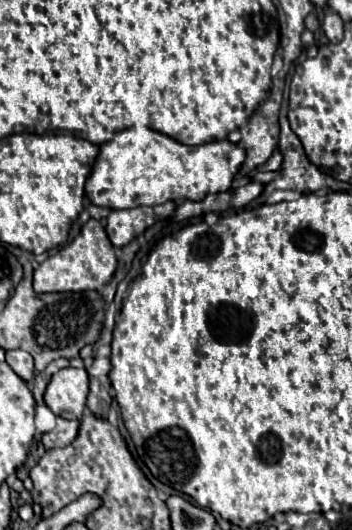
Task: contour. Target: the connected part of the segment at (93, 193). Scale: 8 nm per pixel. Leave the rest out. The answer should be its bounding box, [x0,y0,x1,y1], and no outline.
[85,127,243,209]

